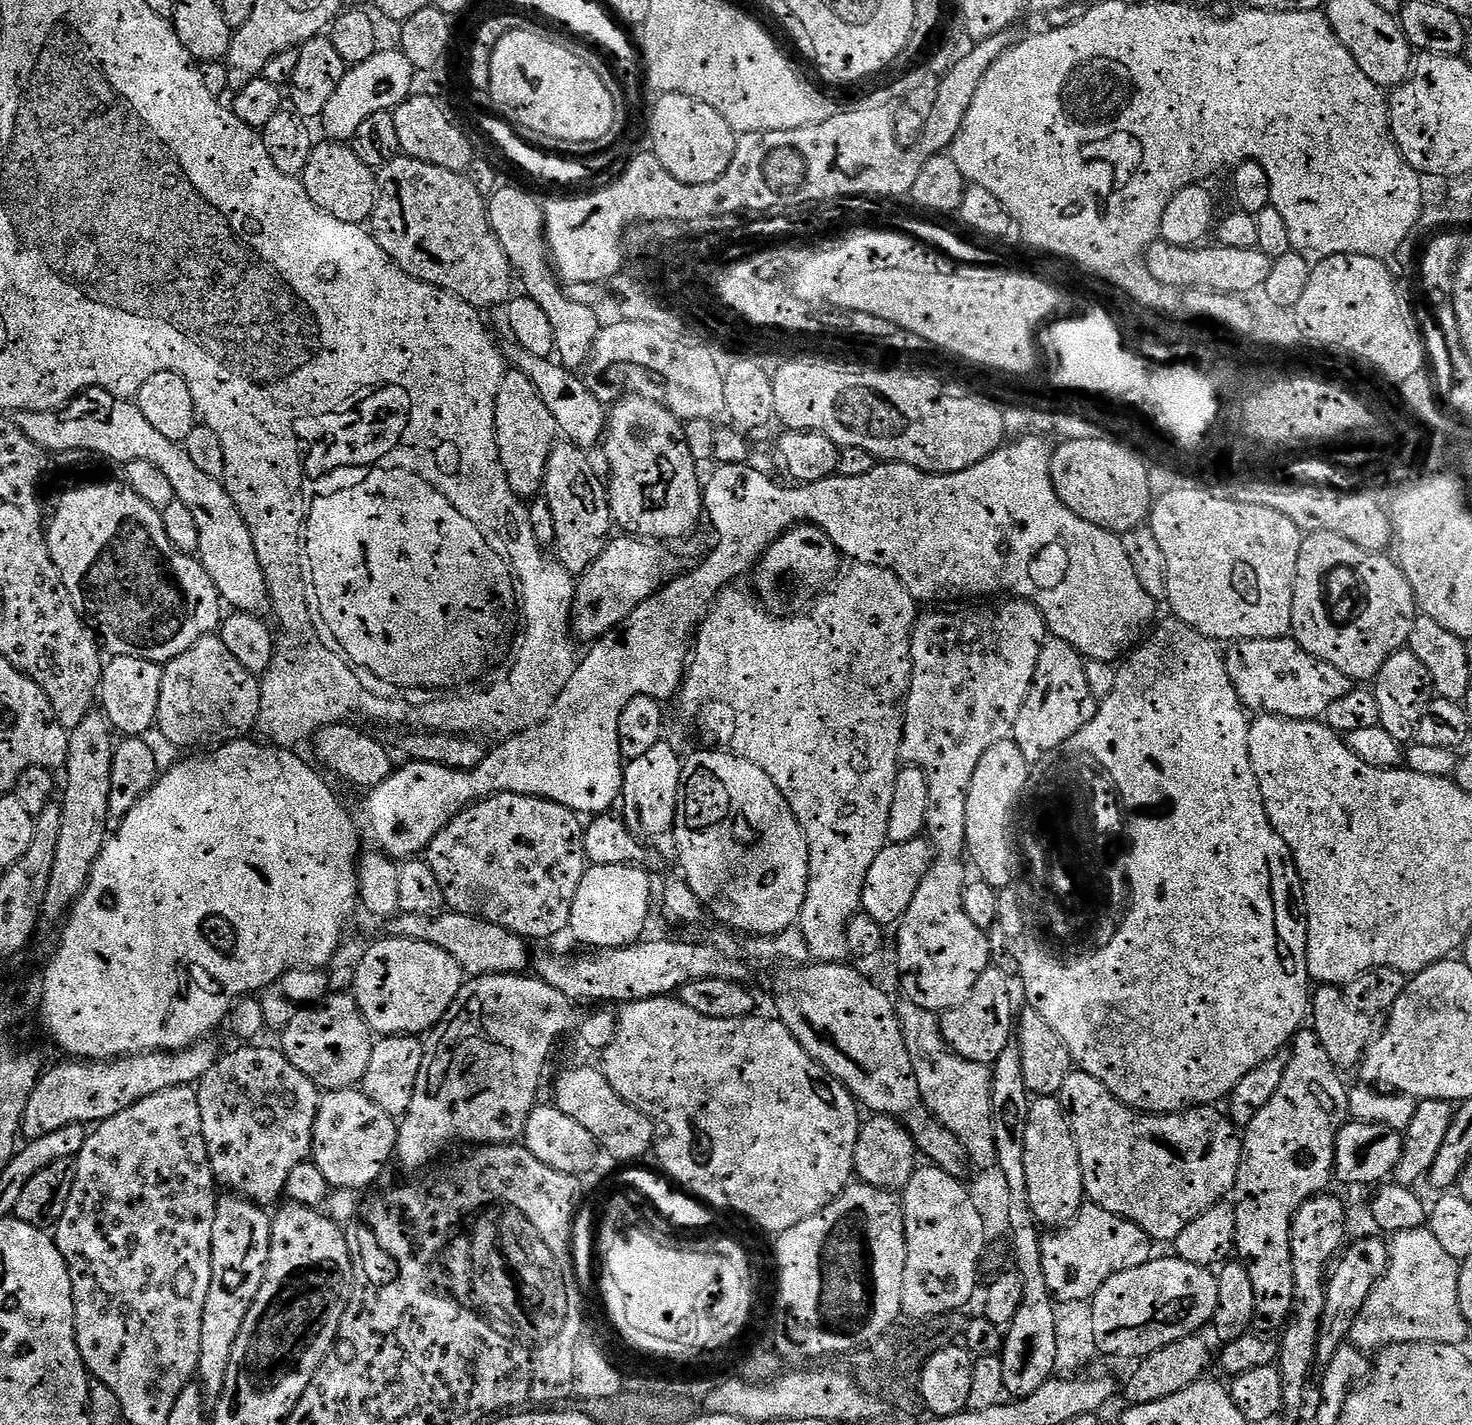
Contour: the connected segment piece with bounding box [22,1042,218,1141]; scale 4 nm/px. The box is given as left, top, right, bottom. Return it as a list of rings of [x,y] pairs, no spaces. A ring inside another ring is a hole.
[[[201,1042],[192,1048],[183,1048],[181,1052],[145,1052],[135,1058],[105,1060],[103,1062],[68,1062],[60,1064],[43,1073],[36,1081],[36,1089],[30,1094],[30,1102],[24,1111],[22,1132],[29,1141],[42,1138],[52,1131],[62,1130],[71,1124],[95,1126],[101,1120],[114,1118],[114,1114],[122,1114],[126,1106],[134,1106],[142,1098],[150,1094],[158,1094],[167,1088],[183,1088],[195,1085],[209,1070],[215,1066],[218,1051],[212,1042]]]

